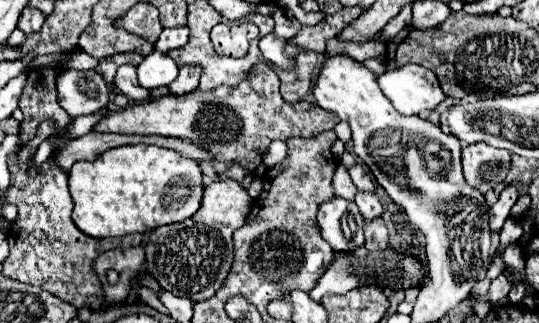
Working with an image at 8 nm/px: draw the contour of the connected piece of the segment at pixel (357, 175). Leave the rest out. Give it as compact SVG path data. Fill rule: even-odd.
M355 164L349 168L349 176L353 180L353 184L359 188L359 190L371 190L373 192L373 180L371 176L367 176L367 170L361 166L361 164Z

